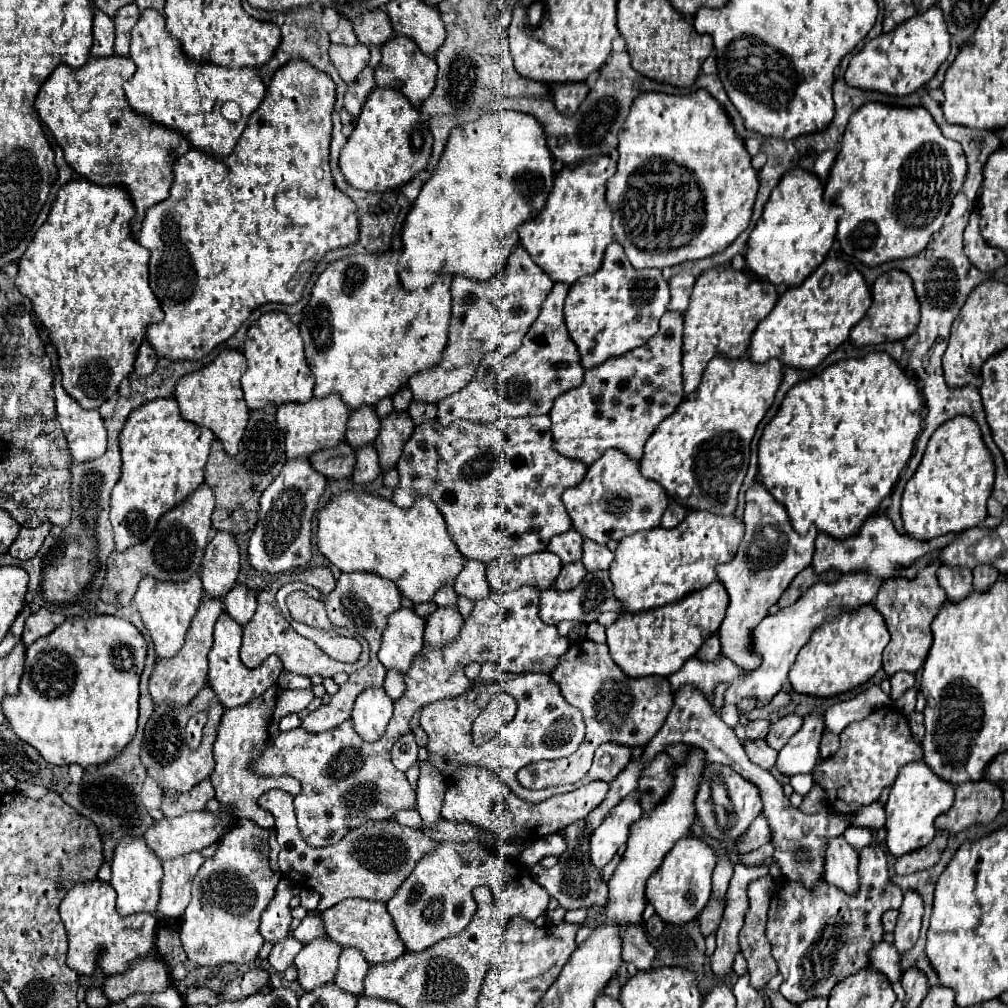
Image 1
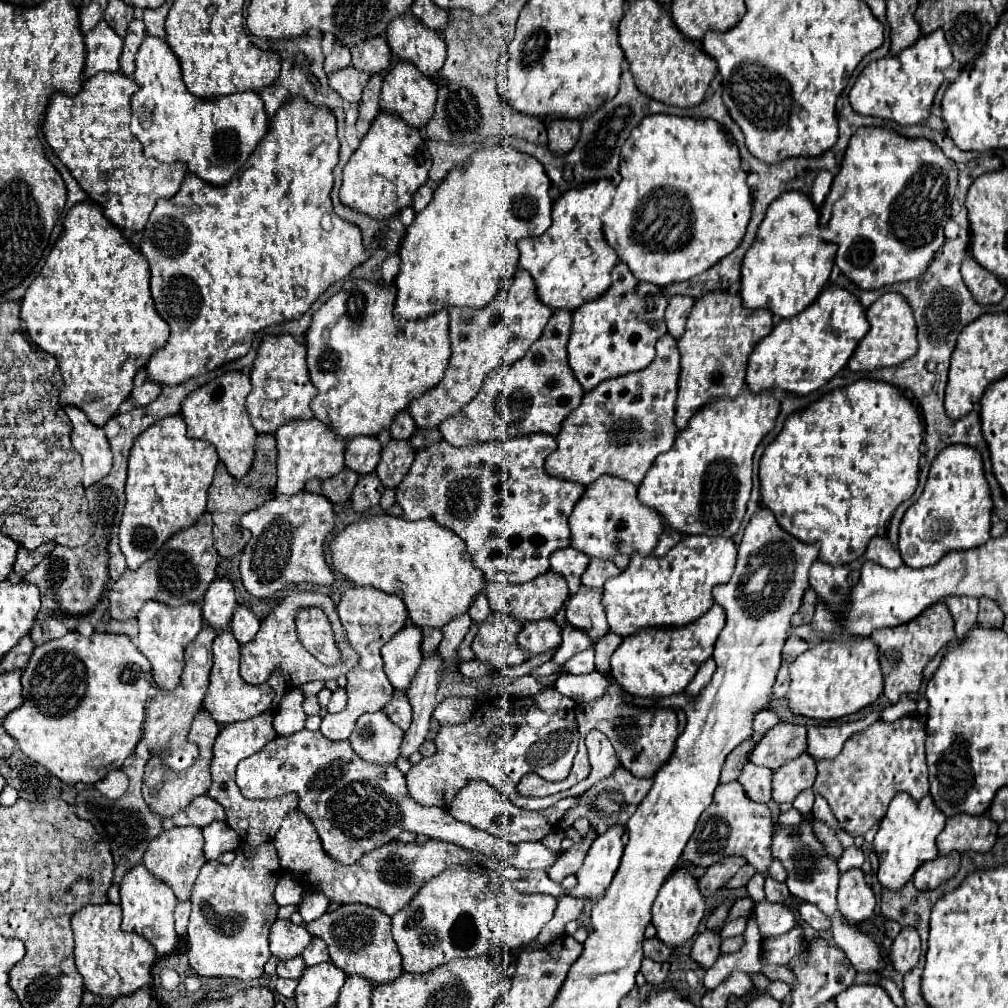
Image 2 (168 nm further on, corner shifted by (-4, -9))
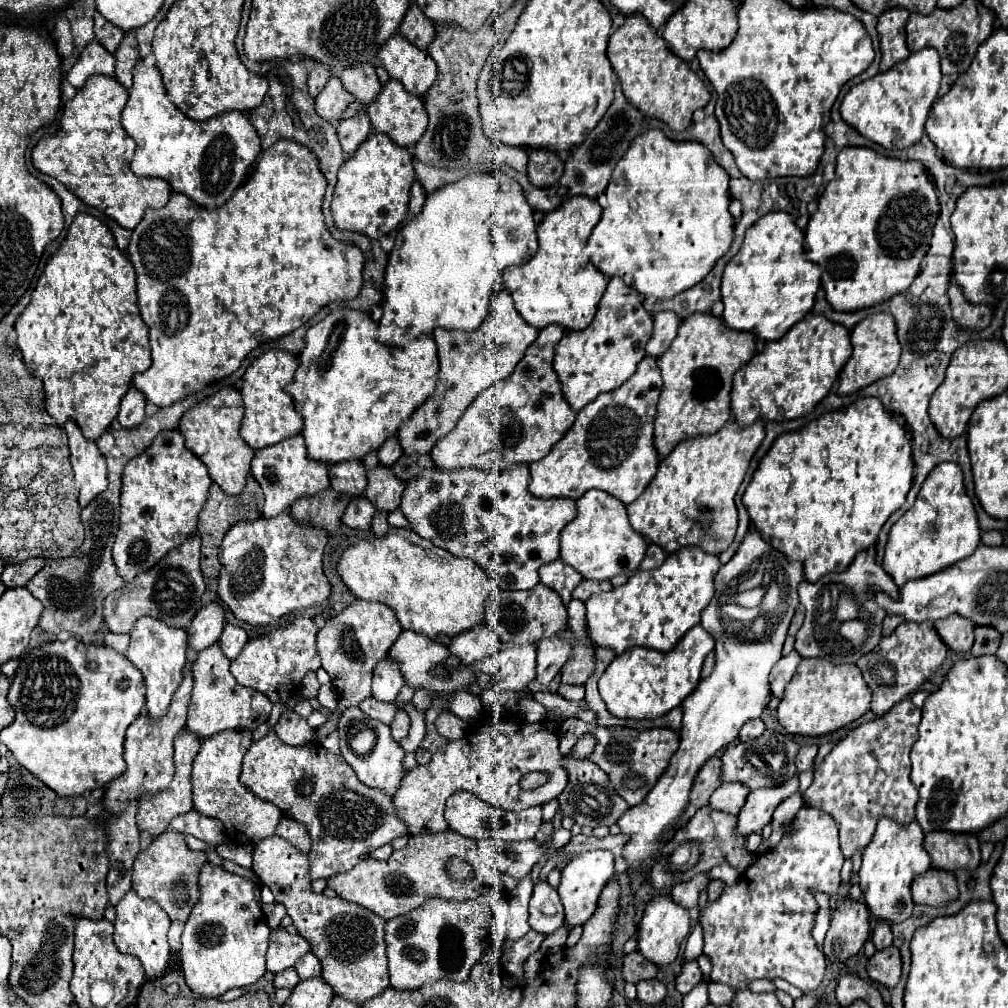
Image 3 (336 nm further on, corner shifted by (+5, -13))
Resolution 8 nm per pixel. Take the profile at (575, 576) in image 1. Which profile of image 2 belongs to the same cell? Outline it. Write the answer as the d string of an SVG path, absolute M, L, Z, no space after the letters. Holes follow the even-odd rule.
M582 588L578 596L570 596L566 600L566 622L578 630L584 630L594 644L610 632L600 598L602 590Z

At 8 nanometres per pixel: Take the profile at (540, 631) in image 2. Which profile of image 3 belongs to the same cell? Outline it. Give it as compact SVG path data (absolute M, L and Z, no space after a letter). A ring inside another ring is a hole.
M503 644L501 652L497 652L499 660L499 672L493 676L493 682L499 684L499 688L517 692L523 690L533 678L535 678L535 666L537 666L537 646L535 644Z

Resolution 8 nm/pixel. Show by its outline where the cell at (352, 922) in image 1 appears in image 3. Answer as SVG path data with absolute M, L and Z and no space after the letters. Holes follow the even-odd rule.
M269 836L255 846L253 872L259 876L261 884L267 884L273 890L275 902L285 904L299 936L303 936L311 944L311 952L317 954L323 966L323 980L335 994L363 1004L389 986L383 918L343 898L325 898L323 894L315 894L309 882L309 858L279 836Z

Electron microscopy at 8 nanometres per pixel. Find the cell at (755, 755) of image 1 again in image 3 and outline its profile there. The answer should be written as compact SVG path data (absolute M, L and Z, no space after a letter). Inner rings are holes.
M721 784L709 800L709 806L715 810L723 810L727 814L737 814L749 796L749 788L745 784Z

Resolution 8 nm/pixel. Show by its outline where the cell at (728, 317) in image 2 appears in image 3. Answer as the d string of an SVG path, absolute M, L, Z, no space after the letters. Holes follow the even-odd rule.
M695 312L681 322L677 338L657 360L663 376L663 390L655 416L655 448L659 458L665 458L681 440L695 434L717 432L729 422L733 376L753 358L755 350L757 344L751 332L733 330L725 326L723 318L717 318L711 312Z

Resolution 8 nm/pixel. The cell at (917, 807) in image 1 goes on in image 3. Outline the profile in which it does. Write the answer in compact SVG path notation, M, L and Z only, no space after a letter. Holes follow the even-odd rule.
M883 816L877 822L877 830L871 842L863 850L863 864L859 870L859 886L871 914L887 922L901 922L909 918L913 910L909 890L911 880L929 868L931 860L923 848L923 830L921 826L917 826L917 820L911 820L909 824L897 824L897 820L889 820Z

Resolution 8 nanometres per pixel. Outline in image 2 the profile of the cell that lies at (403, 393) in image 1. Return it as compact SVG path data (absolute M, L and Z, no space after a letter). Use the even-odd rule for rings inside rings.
M408 412L398 414L396 420L394 420L394 424L390 426L390 434L392 434L394 440L410 440L410 436L414 434L414 430L416 430L416 424L410 418Z

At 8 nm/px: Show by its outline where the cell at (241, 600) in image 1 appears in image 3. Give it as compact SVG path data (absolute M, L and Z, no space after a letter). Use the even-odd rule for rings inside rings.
M225 624L223 628L223 634L219 638L219 646L223 650L223 654L233 660L237 658L237 654L241 652L241 648L245 646L245 642L249 640L247 632L241 628L241 626L235 626L235 624Z

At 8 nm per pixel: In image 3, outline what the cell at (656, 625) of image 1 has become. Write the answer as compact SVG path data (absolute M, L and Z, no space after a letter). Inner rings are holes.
M699 624L691 628L673 650L659 652L653 648L635 646L607 666L599 678L599 694L607 710L617 718L659 718L679 706L699 684L699 672L705 656L713 650L713 636Z

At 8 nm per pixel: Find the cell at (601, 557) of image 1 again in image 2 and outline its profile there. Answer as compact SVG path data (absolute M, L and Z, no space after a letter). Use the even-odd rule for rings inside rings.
M590 560L590 568L582 574L582 584L592 586L592 588L602 588L604 582L612 576L618 576L620 568L616 568L614 562L610 560Z

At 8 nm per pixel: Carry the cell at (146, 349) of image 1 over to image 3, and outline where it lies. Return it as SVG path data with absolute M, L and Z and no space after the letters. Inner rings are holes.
M131 386L129 392L121 400L121 410L117 416L119 424L123 428L133 428L133 426L141 424L145 418L145 406L147 406L145 394L139 392L135 386Z

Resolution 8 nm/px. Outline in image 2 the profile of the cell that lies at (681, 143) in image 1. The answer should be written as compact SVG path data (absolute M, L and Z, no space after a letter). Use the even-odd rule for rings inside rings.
M668 114L646 116L622 146L620 176L622 182L604 216L602 232L618 258L628 264L638 280L658 284L660 288L690 280L712 268L742 242L752 212L752 196L746 184L746 172L740 164L738 146L728 142L726 132L722 132L714 120Z

